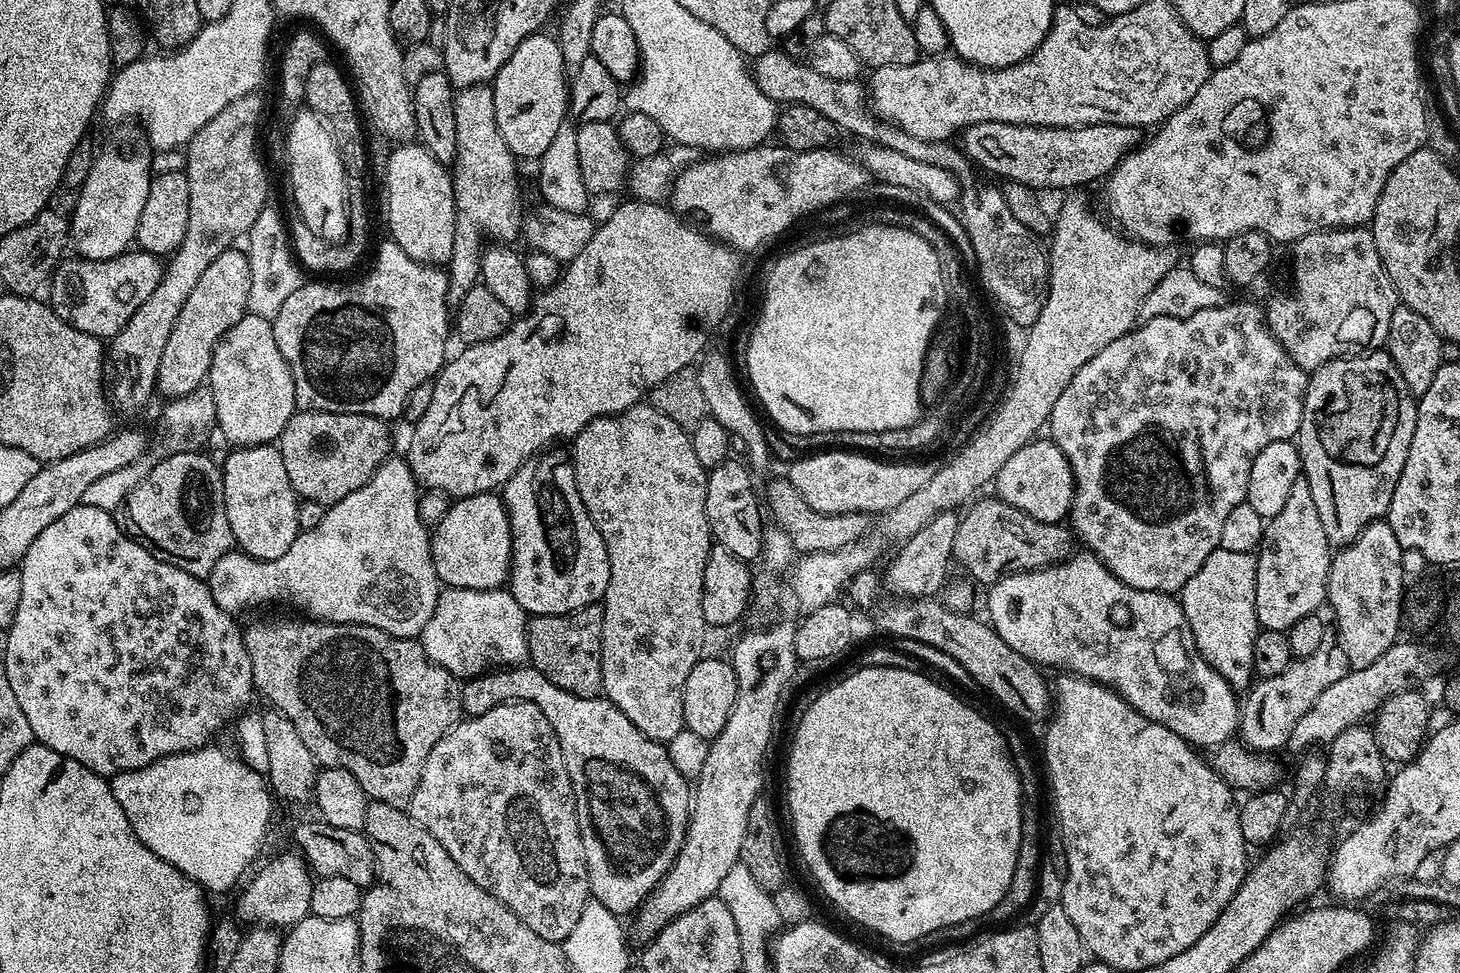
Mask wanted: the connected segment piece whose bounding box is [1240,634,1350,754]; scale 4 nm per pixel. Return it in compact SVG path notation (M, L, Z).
M1326 634L1314 654L1293 659L1282 674L1274 678L1260 678L1247 689L1240 716L1240 738L1252 751L1270 754L1287 745L1288 738L1298 724L1298 719L1310 710L1318 694L1338 682L1349 671L1346 654L1336 643L1335 635Z

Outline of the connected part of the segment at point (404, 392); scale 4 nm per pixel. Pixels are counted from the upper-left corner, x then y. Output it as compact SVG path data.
M385 242L376 252L376 261L372 264L372 269L365 274L361 280L356 280L353 284L308 284L301 283L298 290L294 290L294 294L290 294L290 298L286 298L286 302L282 302L282 310L278 310L278 314L272 320L272 329L274 330L274 342L278 342L278 350L282 350L282 358L286 358L286 362L290 366L290 374L294 378L294 394L296 395L296 407L302 412L341 412L342 414L366 414L373 416L385 422L392 422L392 419L403 417L404 407L406 406L406 398L410 398L410 390L414 390L414 386L418 386L423 380L435 377L436 373L444 367L446 363L446 355L444 351L448 348L448 332L450 336L450 305L448 302L448 273L443 267L433 266L431 264L419 264L414 258L410 258L406 254L406 250L402 250L402 246Z

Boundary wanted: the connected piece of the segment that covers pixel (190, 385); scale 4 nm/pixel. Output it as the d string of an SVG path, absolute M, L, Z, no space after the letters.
M236 246L226 249L217 260L210 262L210 266L206 266L194 290L190 290L190 298L186 298L186 306L182 306L174 330L170 330L156 375L156 387L164 398L185 396L207 381L218 342L230 326L237 324L248 312L252 261L247 251L239 252L238 249Z

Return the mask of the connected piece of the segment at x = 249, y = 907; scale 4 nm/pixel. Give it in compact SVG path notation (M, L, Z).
M295 851L284 852L281 856L270 861L248 885L243 885L244 893L236 900L236 911L234 916L236 920L243 922L248 926L267 926L277 930L288 930L310 913L310 894L314 883L313 873L310 871L308 864L303 856Z

